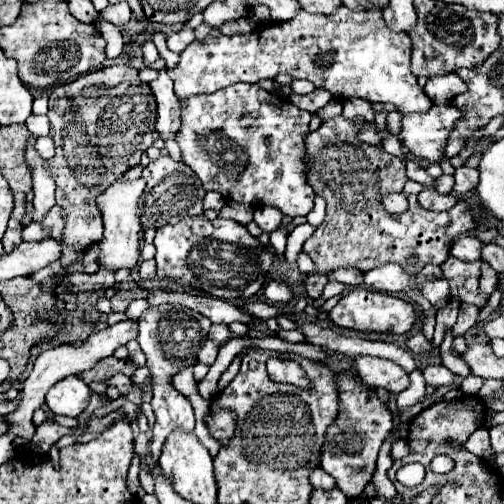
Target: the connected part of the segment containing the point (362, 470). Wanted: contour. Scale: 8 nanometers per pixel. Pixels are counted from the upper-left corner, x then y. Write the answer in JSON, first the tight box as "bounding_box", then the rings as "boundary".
{"bounding_box":[320,372,394,498],"boundary":[[[344,372],[336,376],[336,384],[338,384],[338,396],[340,396],[340,412],[334,424],[326,430],[326,442],[322,448],[320,468],[336,478],[338,488],[346,492],[348,498],[356,498],[362,494],[364,486],[372,480],[378,452],[386,436],[392,432],[394,420],[392,420],[392,412],[374,394],[374,390],[358,382],[352,372]]]}

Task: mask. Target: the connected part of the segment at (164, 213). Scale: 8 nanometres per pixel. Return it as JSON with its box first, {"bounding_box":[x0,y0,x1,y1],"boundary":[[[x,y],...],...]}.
{"bounding_box":[140,156,206,228],"boundary":[[[160,156],[158,160],[152,160],[144,168],[142,176],[146,180],[144,202],[140,206],[142,228],[146,228],[146,226],[158,226],[160,228],[166,224],[176,224],[184,216],[198,216],[204,212],[202,198],[206,192],[198,180],[198,176],[194,176],[194,172],[184,162],[178,162],[170,156]]]}

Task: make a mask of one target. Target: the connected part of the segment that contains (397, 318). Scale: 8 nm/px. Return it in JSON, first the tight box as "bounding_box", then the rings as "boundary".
{"bounding_box":[330,288,416,334],"boundary":[[[352,288],[348,294],[340,298],[340,302],[330,310],[330,320],[342,328],[352,330],[368,330],[368,332],[392,332],[392,334],[404,334],[408,332],[416,322],[416,310],[410,302],[384,294],[384,292],[372,292],[366,288]]]}

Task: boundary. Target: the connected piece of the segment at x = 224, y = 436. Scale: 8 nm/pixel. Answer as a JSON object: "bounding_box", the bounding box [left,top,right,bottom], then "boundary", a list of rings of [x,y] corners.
{"bounding_box":[206,410,234,442],"boundary":[[[222,410],[218,414],[210,412],[210,414],[206,414],[206,424],[208,424],[210,434],[216,440],[224,442],[234,434],[234,412],[228,412],[228,410]]]}

